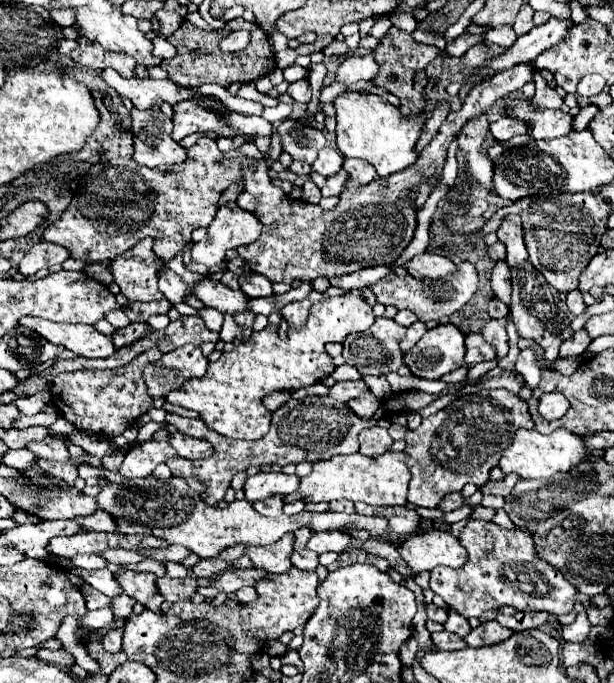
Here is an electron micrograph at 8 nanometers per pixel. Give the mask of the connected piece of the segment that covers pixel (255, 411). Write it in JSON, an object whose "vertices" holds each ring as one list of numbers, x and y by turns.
{"vertices":[[350,291,338,297,328,297,312,305,308,321,302,329,288,329,288,341,280,341,278,331,274,327,266,327,260,333,252,333,250,341,242,341,232,353,222,353,222,357,214,363,210,363,206,375,196,381,188,381,184,389,176,389,166,395,166,403,192,409,200,413,200,419,206,421,206,425,214,431,218,431,224,437,230,439,260,439,268,433,272,413,262,405,262,399,274,391,294,391,300,387,310,387,314,383,320,383,334,371,332,357,326,353,326,343,332,341,344,341,348,333,364,331,374,323,372,307,366,303,366,299,358,291]]}

